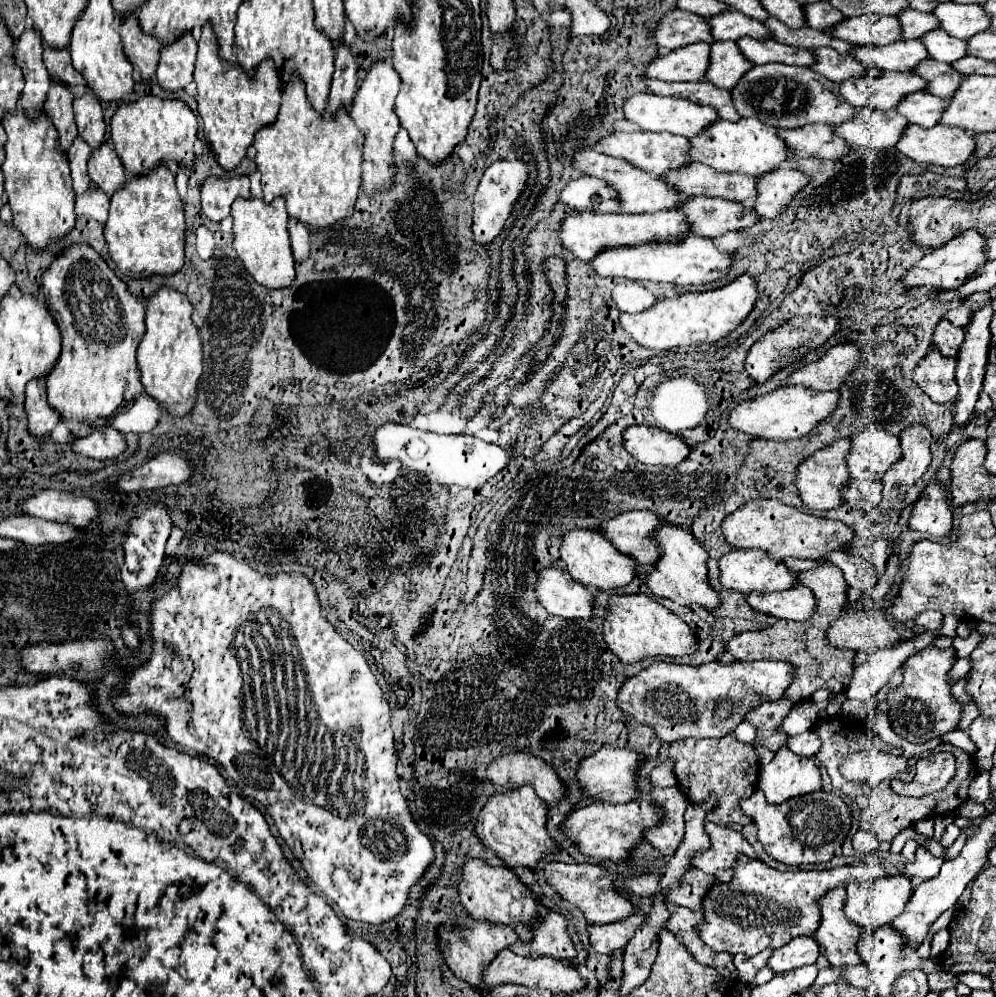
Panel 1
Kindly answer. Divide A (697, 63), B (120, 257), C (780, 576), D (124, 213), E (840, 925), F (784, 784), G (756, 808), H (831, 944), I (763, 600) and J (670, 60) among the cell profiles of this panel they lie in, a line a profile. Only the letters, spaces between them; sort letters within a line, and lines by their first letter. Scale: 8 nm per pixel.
A J
B D
C
E H
F
G
I

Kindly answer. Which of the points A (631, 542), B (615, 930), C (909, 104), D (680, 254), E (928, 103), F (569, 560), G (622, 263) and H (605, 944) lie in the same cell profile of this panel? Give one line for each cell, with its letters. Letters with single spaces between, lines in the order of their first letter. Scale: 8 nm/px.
A
B H
C E
D G
F

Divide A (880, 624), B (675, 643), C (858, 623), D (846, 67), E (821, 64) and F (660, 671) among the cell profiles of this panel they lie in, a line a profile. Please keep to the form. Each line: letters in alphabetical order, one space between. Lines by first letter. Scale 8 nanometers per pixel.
A C
B
D E
F

